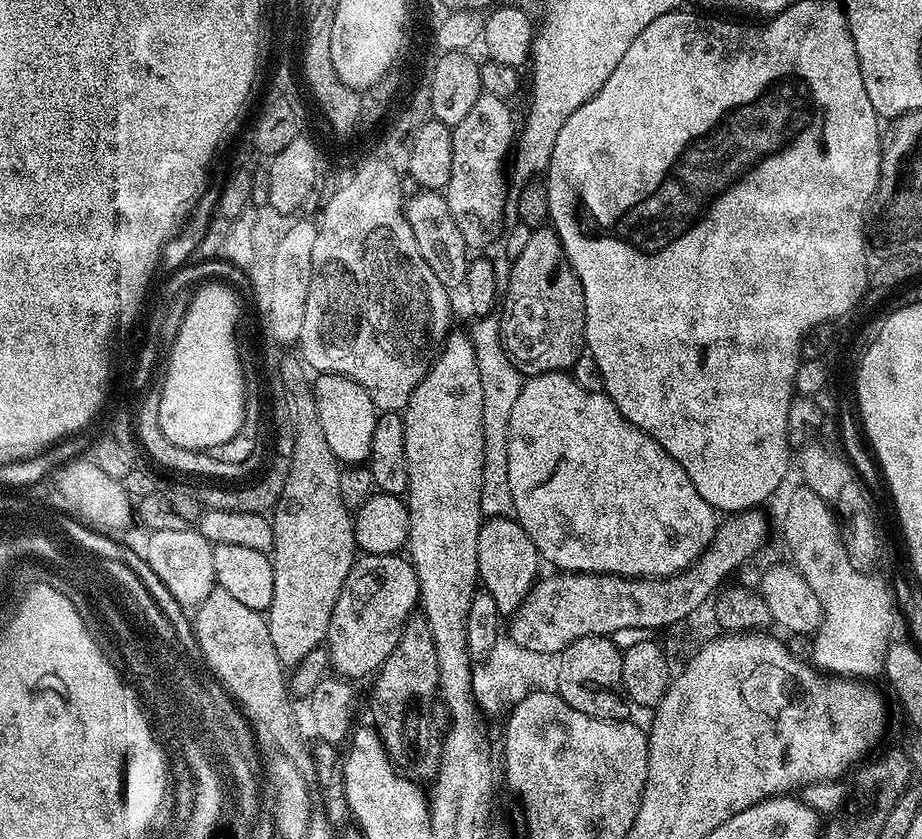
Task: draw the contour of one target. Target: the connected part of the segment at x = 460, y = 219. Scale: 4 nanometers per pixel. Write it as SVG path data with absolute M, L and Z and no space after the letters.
M481 94L478 102L462 122L452 128L452 145L454 146L454 159L450 162L450 182L443 189L442 195L450 206L450 214L454 214L454 222L458 230L462 230L462 238L468 243L469 249L484 248L500 232L504 224L504 211L509 211L510 176L506 165L514 152L514 145L518 139L518 120L512 117L509 101Z

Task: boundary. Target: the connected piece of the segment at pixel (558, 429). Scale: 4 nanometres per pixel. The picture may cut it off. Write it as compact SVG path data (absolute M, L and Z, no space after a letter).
M567 371L543 372L529 376L522 386L522 394L514 398L514 411L510 413L510 434L506 467L510 470L510 498L514 498L514 519L526 530L530 542L534 542L541 561L553 564L560 572L605 572L615 576L670 576L688 568L698 559L718 527L717 513L708 505L706 498L694 490L690 474L682 470L670 454L654 438L650 438L638 426L634 426L614 406L614 402L604 392L582 390L576 379Z

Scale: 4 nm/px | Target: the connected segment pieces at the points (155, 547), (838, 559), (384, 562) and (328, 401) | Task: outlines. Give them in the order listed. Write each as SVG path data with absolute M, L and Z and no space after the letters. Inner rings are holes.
M186 526L182 530L158 530L149 537L148 545L142 549L142 557L161 579L160 588L168 591L189 610L195 609L217 587L212 543L192 526Z
M805 486L798 487L788 500L788 509L784 512L784 540L788 543L791 563L810 582L810 590L818 594L818 602L824 615L823 621L814 633L816 641L812 644L811 661L822 670L844 675L848 678L872 678L883 673L884 659L888 648L893 644L896 623L902 620L901 607L896 603L893 585L880 576L872 576L871 571L860 571L851 565L845 548L842 528L836 525L837 513L833 505L823 500Z
M364 554L354 560L334 604L325 636L333 673L344 680L375 673L397 645L404 624L417 607L419 595L416 571L405 557Z
M320 374L315 377L316 385L310 389L316 416L322 426L322 434L336 459L348 464L367 461L370 454L370 438L374 434L374 422L378 410L366 390L345 376Z

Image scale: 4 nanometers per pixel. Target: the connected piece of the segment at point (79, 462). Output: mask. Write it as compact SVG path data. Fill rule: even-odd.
M81 458L64 465L62 471L55 475L54 494L57 507L67 511L68 515L122 542L126 538L126 530L136 522L136 510L131 496L126 494L123 481L114 480L104 474L102 469L85 463ZM100 494L102 506L106 512L100 512Z

